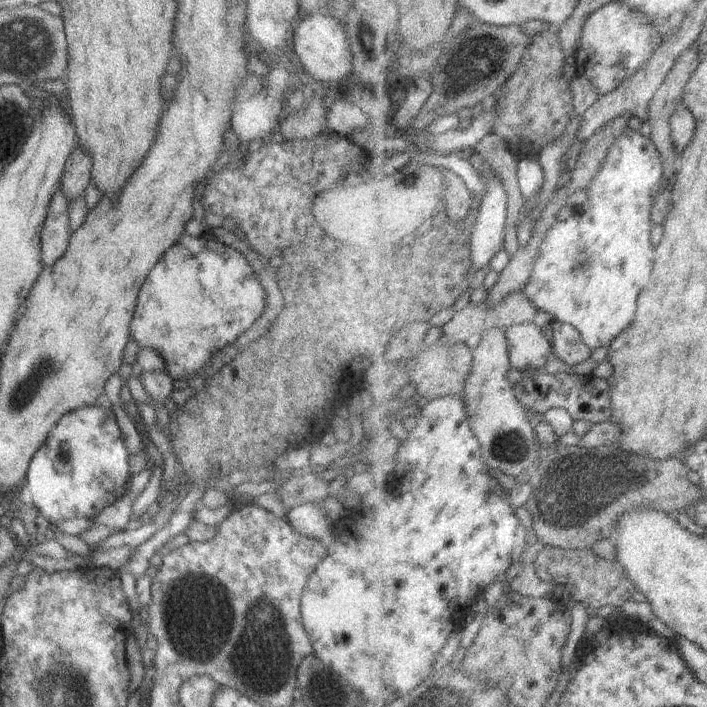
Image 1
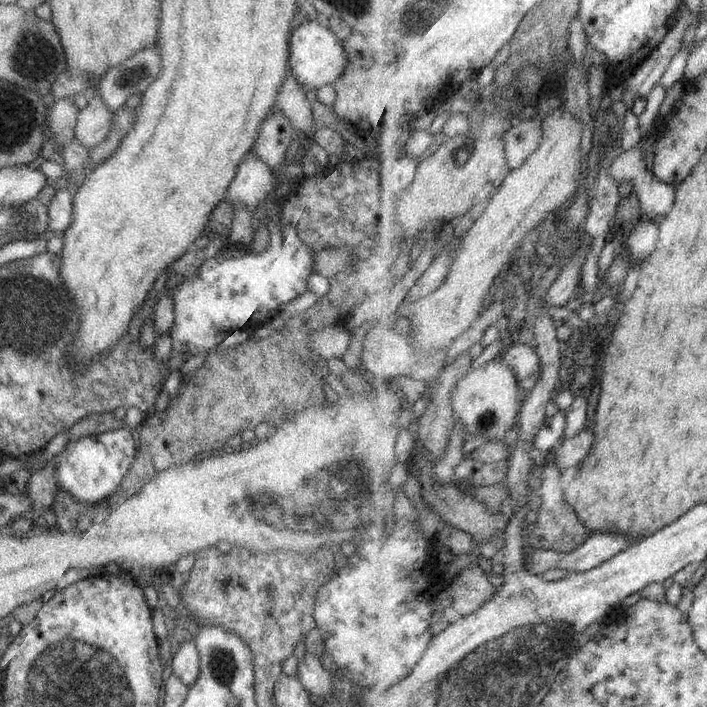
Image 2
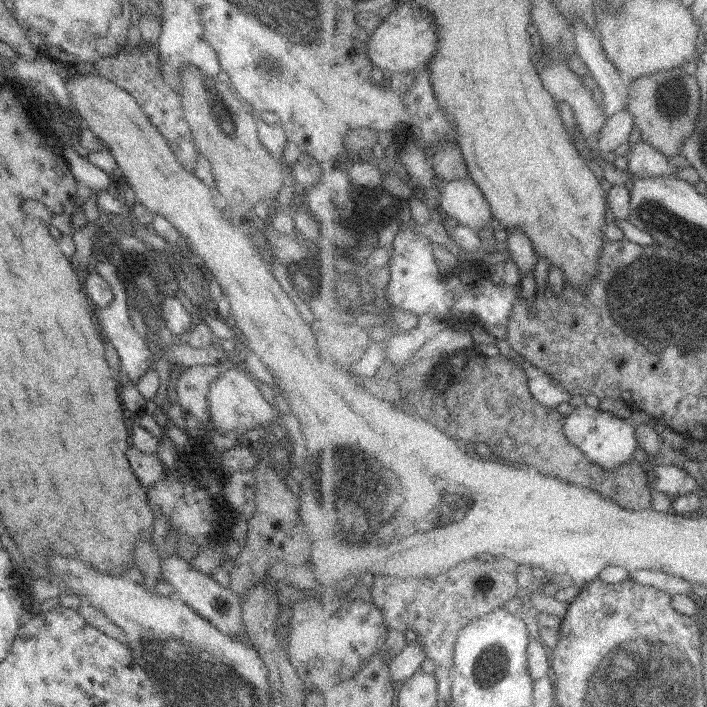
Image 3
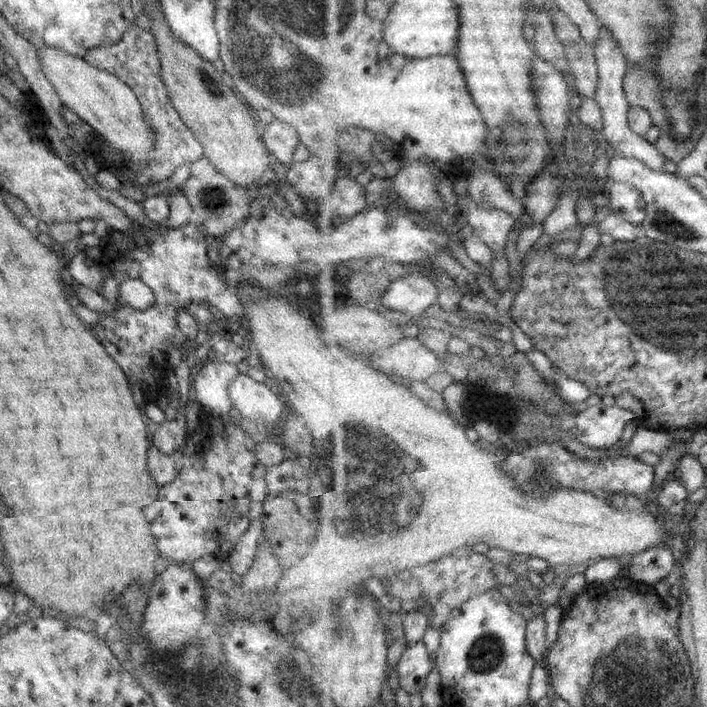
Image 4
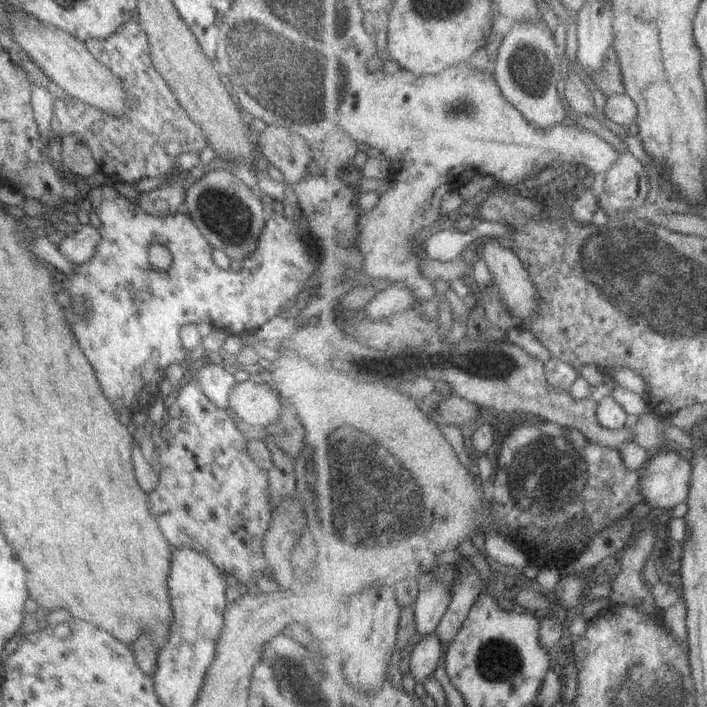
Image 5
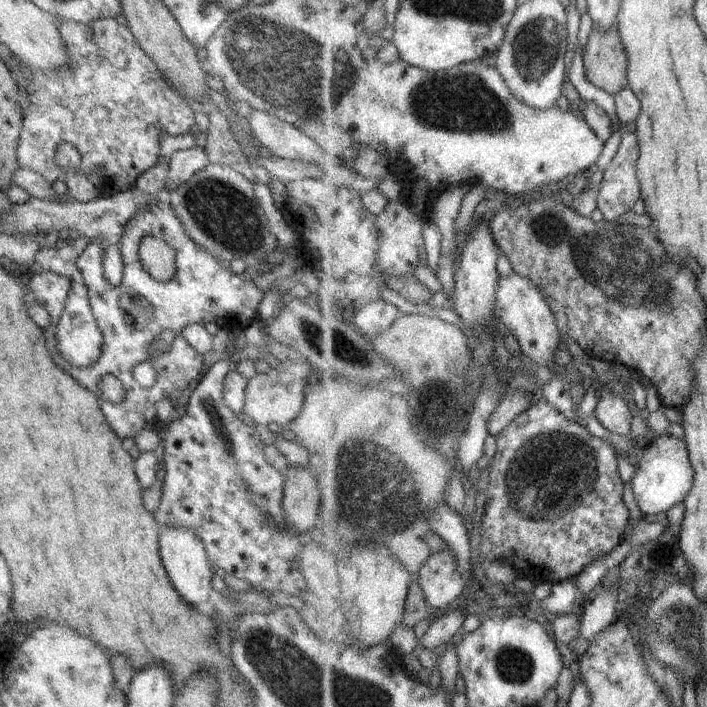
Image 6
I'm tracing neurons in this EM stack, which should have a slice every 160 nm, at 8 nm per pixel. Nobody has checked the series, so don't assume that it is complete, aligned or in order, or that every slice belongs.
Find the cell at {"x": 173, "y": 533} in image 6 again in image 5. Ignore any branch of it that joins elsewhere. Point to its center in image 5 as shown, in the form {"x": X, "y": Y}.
{"x": 196, "y": 595}

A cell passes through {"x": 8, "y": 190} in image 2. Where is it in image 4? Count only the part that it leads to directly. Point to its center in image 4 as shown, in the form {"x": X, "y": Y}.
{"x": 612, "y": 65}

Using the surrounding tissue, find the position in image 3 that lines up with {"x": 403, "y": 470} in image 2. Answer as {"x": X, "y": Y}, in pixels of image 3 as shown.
{"x": 302, "y": 479}

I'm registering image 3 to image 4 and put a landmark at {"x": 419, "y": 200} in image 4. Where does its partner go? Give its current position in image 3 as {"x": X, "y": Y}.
{"x": 414, "y": 202}

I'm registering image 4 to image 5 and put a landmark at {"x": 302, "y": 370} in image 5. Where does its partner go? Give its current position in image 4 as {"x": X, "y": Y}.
{"x": 312, "y": 363}

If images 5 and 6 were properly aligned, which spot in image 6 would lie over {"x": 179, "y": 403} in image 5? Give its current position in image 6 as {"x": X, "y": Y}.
{"x": 183, "y": 409}

